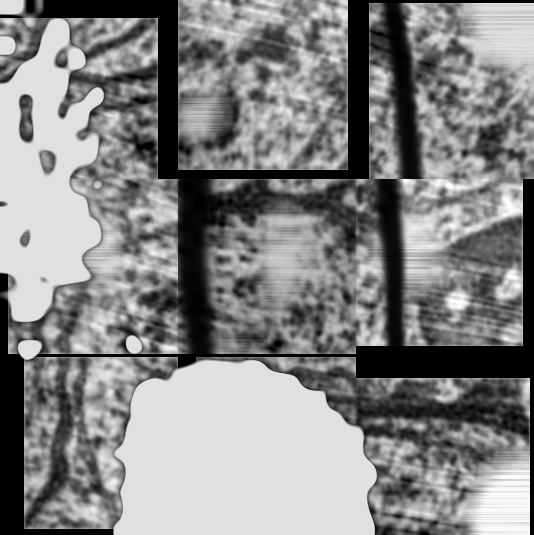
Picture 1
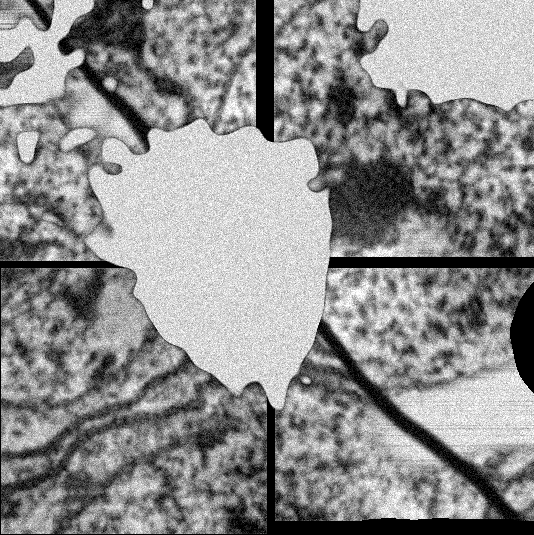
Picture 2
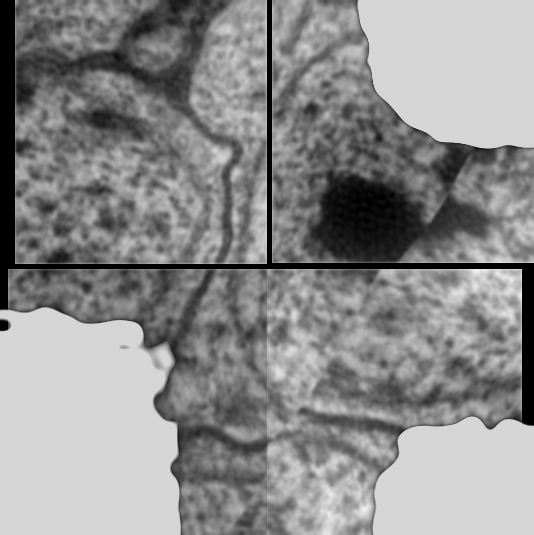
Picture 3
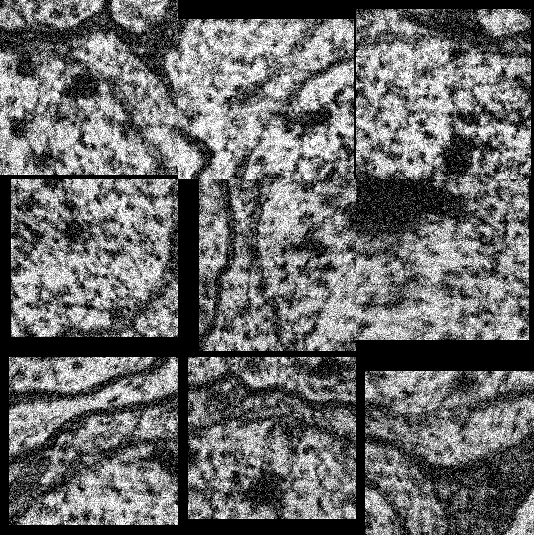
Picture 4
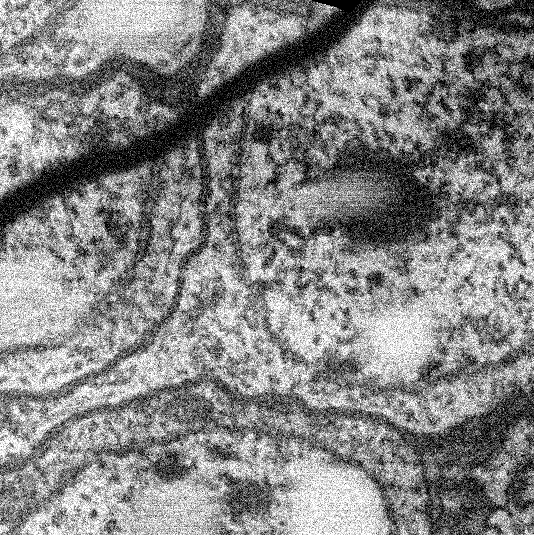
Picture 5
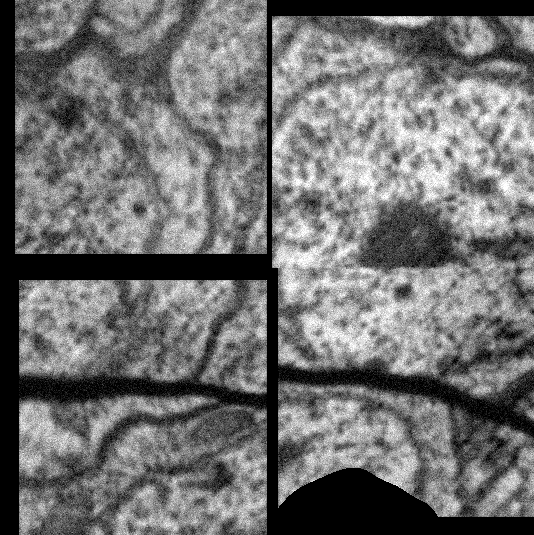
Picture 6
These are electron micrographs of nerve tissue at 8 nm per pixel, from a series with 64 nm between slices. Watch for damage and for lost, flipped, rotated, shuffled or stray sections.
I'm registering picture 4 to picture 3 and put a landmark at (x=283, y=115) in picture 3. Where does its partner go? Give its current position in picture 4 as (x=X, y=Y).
(x=289, y=117)

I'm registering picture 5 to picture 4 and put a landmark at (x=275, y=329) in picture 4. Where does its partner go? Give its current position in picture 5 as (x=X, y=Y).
(x=258, y=319)

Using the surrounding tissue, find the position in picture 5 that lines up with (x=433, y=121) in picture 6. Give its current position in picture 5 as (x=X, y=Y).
(x=442, y=65)

